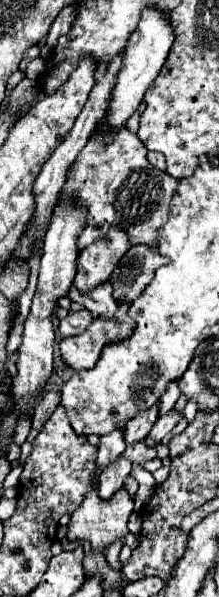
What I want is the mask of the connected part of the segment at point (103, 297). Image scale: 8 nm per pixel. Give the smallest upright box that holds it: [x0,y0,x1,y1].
[67,281,117,319]

